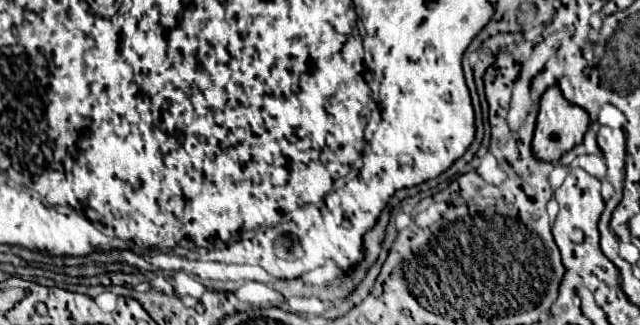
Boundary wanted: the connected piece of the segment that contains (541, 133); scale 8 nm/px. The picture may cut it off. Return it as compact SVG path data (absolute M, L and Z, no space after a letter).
M551 86L541 98L541 110L539 110L537 128L533 134L535 156L547 162L557 162L565 152L569 152L575 144L583 140L583 134L587 132L587 128L589 128L589 114L581 106L567 102L559 86Z

